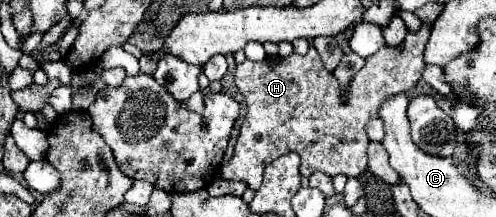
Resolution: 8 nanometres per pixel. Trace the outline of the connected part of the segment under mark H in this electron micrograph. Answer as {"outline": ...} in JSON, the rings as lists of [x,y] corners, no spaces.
{"outline":[[[423,24],[415,34],[409,32],[399,46],[383,46],[377,54],[369,56],[365,66],[351,80],[353,84],[345,102],[341,102],[335,76],[325,70],[315,48],[309,48],[305,56],[269,56],[261,62],[245,60],[239,64],[235,84],[245,98],[247,112],[233,158],[221,168],[221,176],[225,180],[247,182],[249,188],[257,190],[265,166],[289,152],[301,156],[301,176],[307,178],[315,172],[325,172],[329,176],[363,174],[367,168],[369,144],[365,124],[371,116],[377,116],[379,106],[387,96],[415,88],[425,66],[423,50],[429,32],[431,26]]]}

